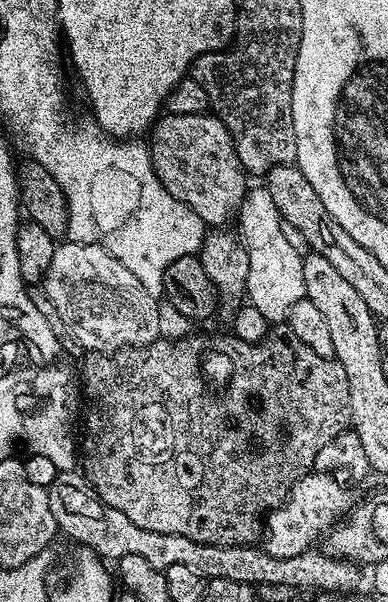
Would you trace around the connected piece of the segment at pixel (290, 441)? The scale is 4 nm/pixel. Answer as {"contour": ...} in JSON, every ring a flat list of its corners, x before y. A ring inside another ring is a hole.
{"contour":[[274,326,267,331,266,336,259,344,249,344,244,342,238,336,227,334,227,336,197,336,191,334,183,338,183,340,164,340,156,339,150,344,145,344,139,348,119,348,117,352,109,354,104,352,90,352,82,360,82,382,86,386,86,396,84,392,84,408,86,404,86,433,80,436,80,468,84,473,88,483,94,487,94,493,103,500,108,506,112,506,112,510,120,510,120,514,125,514,131,522,136,522,136,526,140,526,144,530,156,530,160,534,180,534,184,538,192,538,192,542,200,542,201,544,249,544,253,545,254,540,259,539,260,533,263,531,263,517,274,511,275,508,282,505,282,501,286,499,290,493,290,487,296,483,301,476,307,475,313,469,316,462,316,454,320,454,320,450,327,442,332,442,332,438,336,438,336,434,347,431,351,427,350,423,350,403,348,402,348,374,344,374,344,366,340,366,340,362,335,359,322,358,316,354,311,347,306,346,287,326]]}

